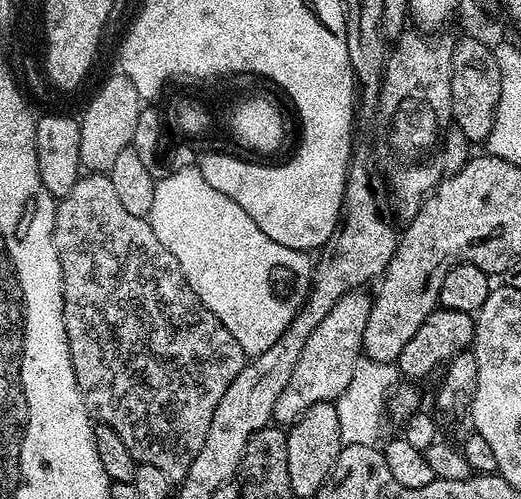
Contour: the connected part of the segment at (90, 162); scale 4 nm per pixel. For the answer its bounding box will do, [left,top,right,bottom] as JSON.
[79,74,141,173]

